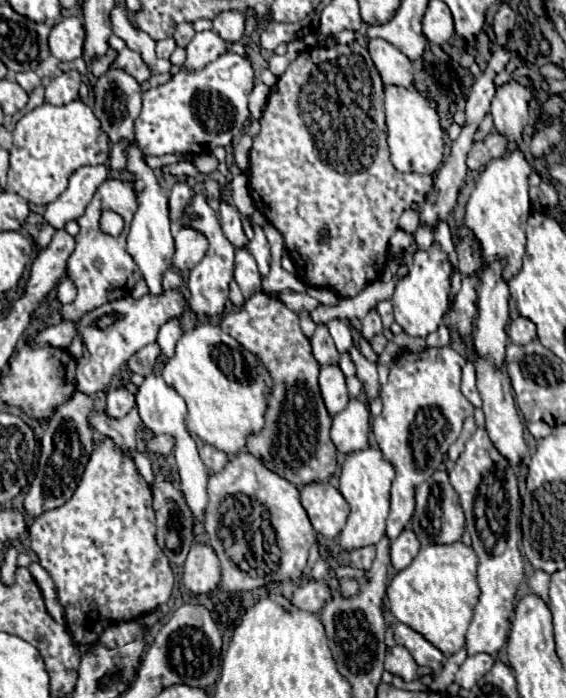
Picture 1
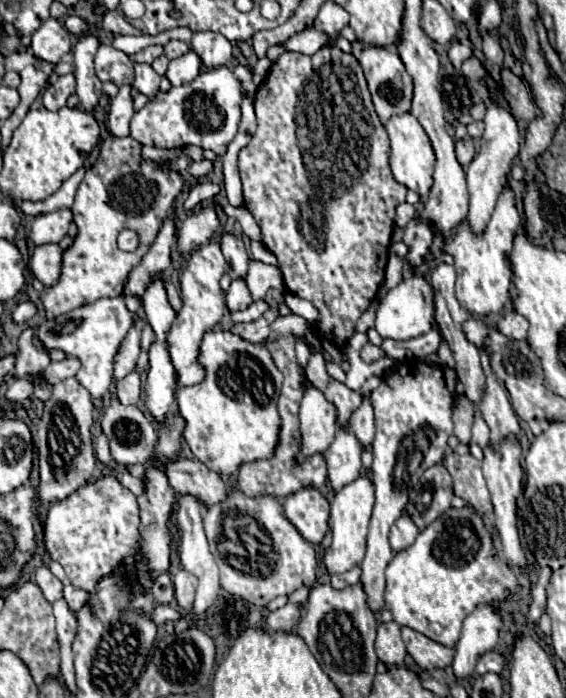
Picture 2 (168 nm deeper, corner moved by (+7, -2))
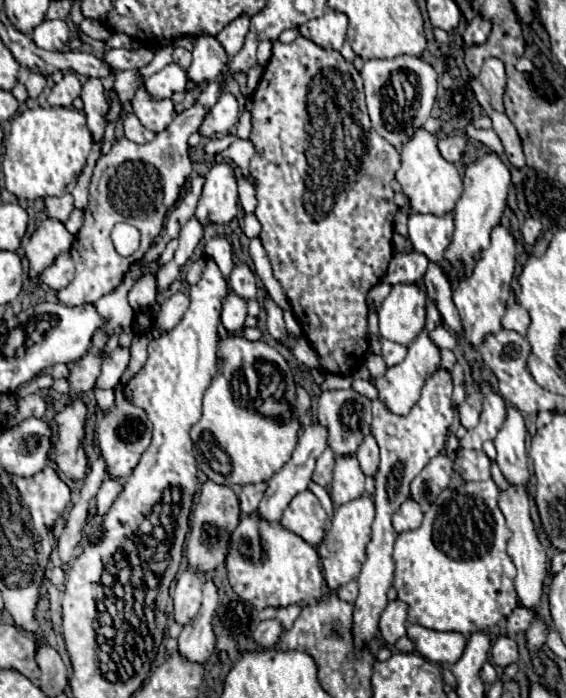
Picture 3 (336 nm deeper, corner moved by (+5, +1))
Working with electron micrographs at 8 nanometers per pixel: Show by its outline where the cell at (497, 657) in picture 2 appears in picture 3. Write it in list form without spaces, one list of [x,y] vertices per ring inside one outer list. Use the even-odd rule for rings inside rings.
[[[498,637],[498,641],[492,645],[492,663],[496,667],[508,667],[510,663],[518,661],[518,647],[516,641],[510,637]]]

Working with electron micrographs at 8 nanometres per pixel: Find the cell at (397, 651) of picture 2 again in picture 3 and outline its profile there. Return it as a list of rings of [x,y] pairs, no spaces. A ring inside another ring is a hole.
[[[392,601],[380,617],[380,635],[388,647],[394,647],[406,635],[406,603]]]

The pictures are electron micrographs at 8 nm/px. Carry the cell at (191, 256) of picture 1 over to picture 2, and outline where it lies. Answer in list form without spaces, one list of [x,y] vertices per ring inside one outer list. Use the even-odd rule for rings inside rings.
[[[214,202],[204,204],[198,212],[194,212],[182,222],[182,228],[178,234],[178,250],[182,254],[196,250],[198,246],[210,240],[210,236],[216,232],[218,226],[220,226],[220,220],[216,214],[216,204]]]

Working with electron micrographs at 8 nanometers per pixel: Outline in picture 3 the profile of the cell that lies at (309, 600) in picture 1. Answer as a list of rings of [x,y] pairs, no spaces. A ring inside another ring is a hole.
[[[268,619],[268,621],[260,621],[260,625],[254,631],[254,639],[262,647],[274,647],[280,641],[282,633],[284,633],[282,623],[278,619]]]

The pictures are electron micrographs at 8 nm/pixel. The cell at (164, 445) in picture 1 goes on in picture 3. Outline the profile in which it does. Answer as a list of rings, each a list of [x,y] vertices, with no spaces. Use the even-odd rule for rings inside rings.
[[[118,385],[114,389],[114,393],[116,393],[114,407],[98,423],[96,435],[98,435],[98,445],[102,449],[102,457],[108,463],[110,475],[120,479],[120,477],[128,477],[132,473],[132,469],[140,461],[140,455],[148,449],[150,433],[152,433],[152,423],[150,423],[148,415],[144,415],[144,409],[140,409],[140,407],[128,403],[128,399],[124,399],[122,385]]]

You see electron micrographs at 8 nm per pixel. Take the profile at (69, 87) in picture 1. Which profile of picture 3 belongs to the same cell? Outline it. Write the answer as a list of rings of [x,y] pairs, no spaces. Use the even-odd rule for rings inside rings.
[[[66,73],[54,87],[52,93],[48,95],[50,105],[60,105],[60,107],[72,107],[72,101],[80,95],[80,81],[74,73]]]

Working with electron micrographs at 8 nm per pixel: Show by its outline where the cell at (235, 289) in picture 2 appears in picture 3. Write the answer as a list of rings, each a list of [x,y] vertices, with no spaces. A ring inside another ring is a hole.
[[[234,291],[228,293],[222,309],[222,323],[228,329],[228,333],[240,331],[244,327],[244,319],[246,319],[246,301],[240,299],[240,295],[236,295]]]

